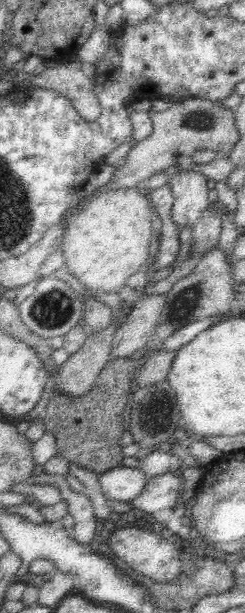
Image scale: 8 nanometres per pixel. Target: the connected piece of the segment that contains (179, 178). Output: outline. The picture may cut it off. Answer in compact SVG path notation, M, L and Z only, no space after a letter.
M197 172L175 174L169 180L174 197L171 220L177 224L179 233L185 226L192 227L203 215L203 211L210 207L207 181L205 176Z

